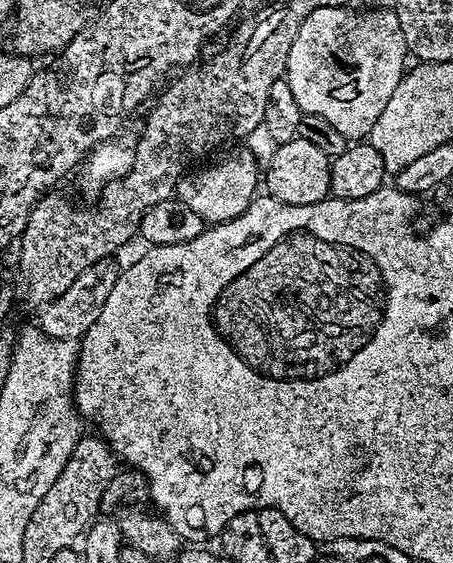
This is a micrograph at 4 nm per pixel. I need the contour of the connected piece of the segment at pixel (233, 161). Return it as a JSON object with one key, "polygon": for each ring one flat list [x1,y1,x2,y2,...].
{"polygon":[[248,149,235,151,232,155,219,159,212,167,202,167,192,170,180,179,177,198,199,214,207,225,236,219,257,198,261,187,261,168]]}

